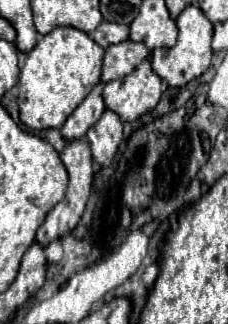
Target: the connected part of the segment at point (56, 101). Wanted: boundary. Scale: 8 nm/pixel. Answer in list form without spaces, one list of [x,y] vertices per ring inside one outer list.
[[[55,28],[45,34],[27,54],[19,76],[19,118],[31,130],[61,128],[73,110],[85,100],[95,84],[101,82],[103,48],[89,34],[77,28]]]

